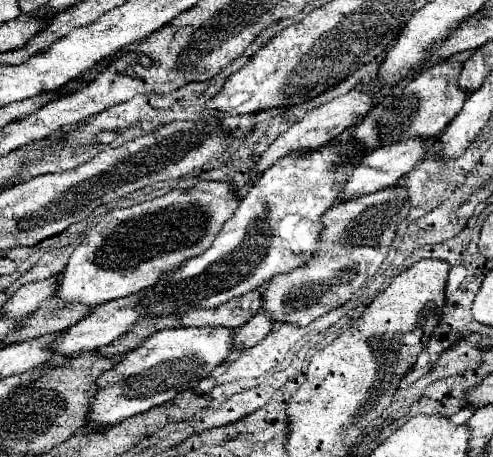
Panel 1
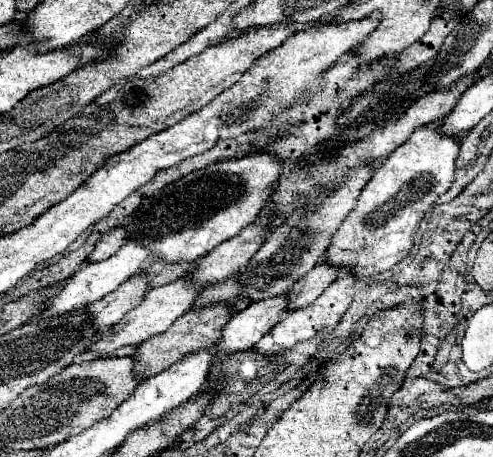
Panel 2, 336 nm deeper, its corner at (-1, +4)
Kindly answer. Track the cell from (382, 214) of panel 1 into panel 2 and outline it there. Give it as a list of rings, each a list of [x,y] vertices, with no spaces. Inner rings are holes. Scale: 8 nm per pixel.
[[[442,120],[416,128],[404,144],[382,160],[370,182],[364,186],[356,208],[334,234],[332,244],[326,250],[326,262],[332,266],[348,266],[350,272],[364,278],[390,270],[408,256],[424,212],[436,202],[438,196],[446,194],[454,182],[454,162],[458,158],[460,140],[438,136],[438,124],[442,124]]]

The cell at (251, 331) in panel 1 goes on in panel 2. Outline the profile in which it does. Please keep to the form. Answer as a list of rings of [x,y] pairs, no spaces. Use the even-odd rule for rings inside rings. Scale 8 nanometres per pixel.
[[[328,262],[316,264],[288,292],[290,310],[298,310],[298,308],[304,308],[306,304],[312,304],[312,300],[316,300],[328,288],[328,284],[338,278],[338,272],[340,272],[340,268],[338,266],[330,266]]]

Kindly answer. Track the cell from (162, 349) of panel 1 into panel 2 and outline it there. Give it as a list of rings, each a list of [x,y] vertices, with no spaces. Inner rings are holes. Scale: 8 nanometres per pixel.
[[[274,296],[262,302],[254,302],[246,310],[234,314],[222,330],[222,340],[216,342],[216,350],[224,354],[250,350],[258,340],[278,324],[284,312],[288,312],[288,296]]]

